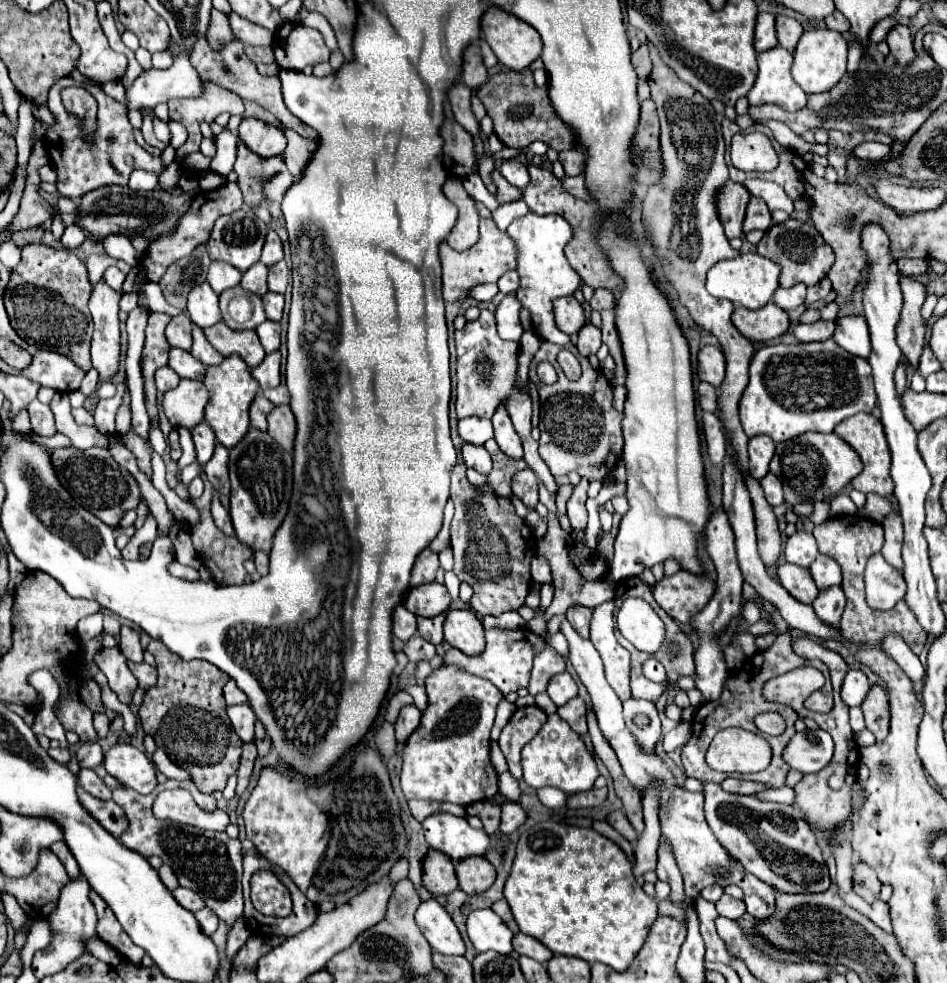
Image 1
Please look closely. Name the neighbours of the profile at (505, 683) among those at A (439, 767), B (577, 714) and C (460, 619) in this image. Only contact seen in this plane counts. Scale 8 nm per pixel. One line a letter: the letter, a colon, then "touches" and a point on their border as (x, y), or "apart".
A: touches (476, 676)
B: apart
C: touches (473, 655)

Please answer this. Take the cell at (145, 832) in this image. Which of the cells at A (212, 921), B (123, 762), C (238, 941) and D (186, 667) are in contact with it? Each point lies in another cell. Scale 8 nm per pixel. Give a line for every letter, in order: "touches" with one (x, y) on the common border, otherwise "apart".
A: touches (213, 911)
B: touches (139, 792)
C: touches (235, 922)
D: touches (198, 789)

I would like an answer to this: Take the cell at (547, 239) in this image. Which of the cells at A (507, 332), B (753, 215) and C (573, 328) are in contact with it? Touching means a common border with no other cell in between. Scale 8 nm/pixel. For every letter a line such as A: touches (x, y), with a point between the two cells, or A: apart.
A: touches (518, 300)
B: apart
C: touches (554, 317)

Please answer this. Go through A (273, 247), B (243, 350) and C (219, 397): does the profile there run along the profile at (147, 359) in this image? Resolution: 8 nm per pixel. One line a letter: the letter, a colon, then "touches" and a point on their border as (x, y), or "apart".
A: apart
B: apart
C: apart

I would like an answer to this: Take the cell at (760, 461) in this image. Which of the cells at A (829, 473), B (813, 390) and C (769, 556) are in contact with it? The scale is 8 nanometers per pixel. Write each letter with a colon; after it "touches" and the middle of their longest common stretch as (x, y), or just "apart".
A: touches (773, 455)
B: touches (764, 434)
C: touches (752, 476)

